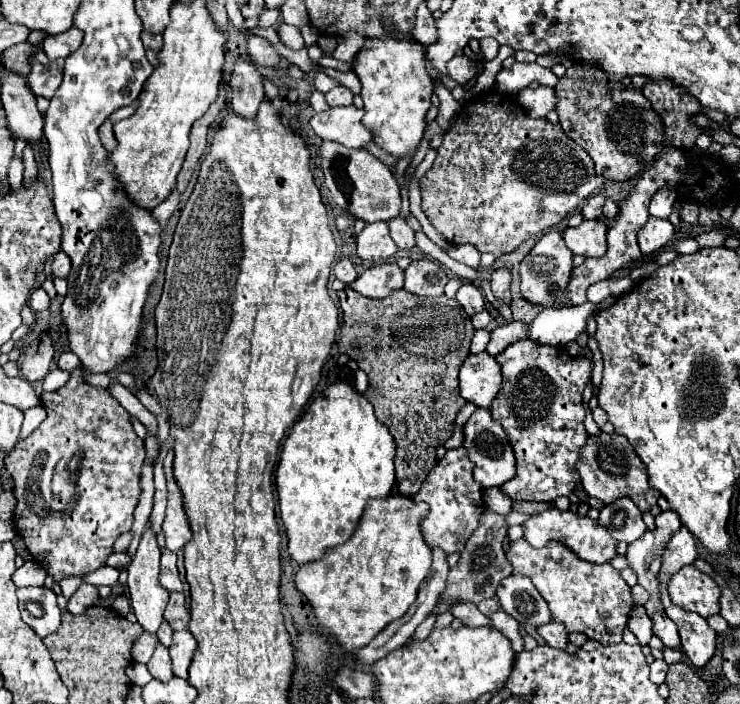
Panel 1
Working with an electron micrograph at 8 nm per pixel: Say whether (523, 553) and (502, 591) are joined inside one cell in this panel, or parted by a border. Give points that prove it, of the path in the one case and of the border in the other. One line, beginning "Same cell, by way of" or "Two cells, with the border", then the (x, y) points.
Two cells, with the border (512, 573), (524, 574), (531, 578), (535, 588), (549, 605), (552, 621)

